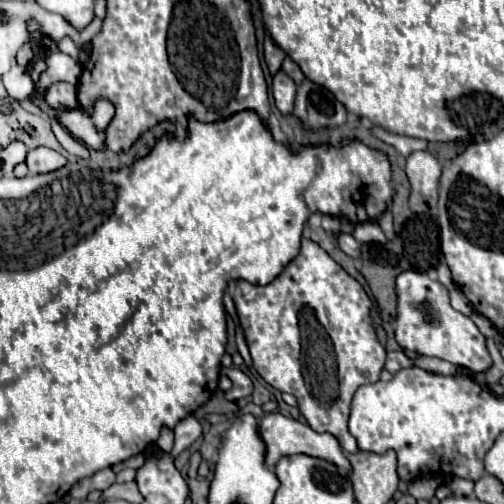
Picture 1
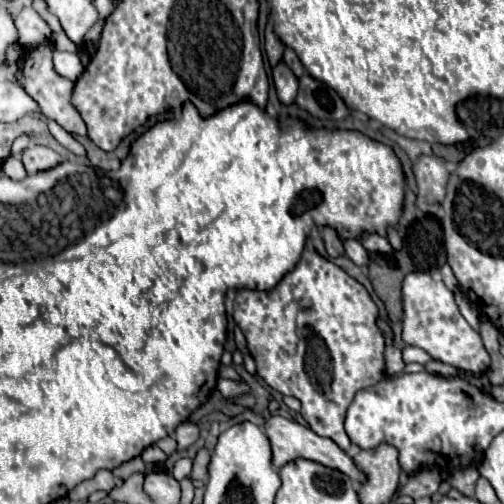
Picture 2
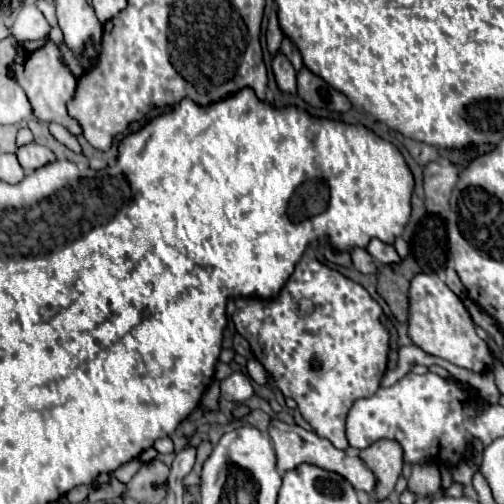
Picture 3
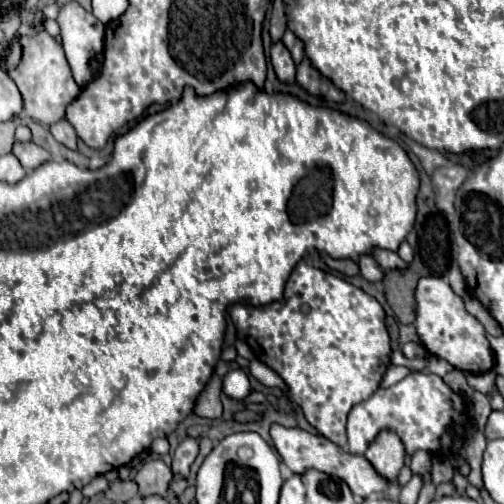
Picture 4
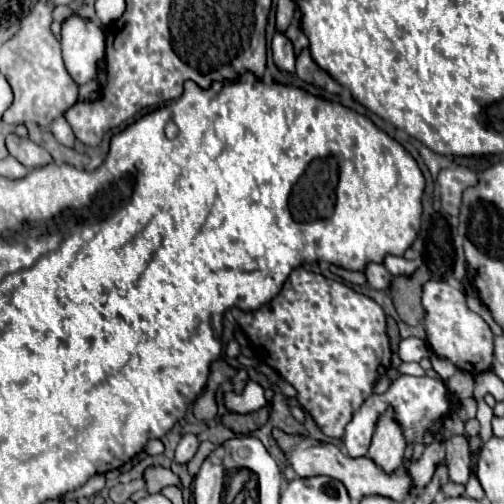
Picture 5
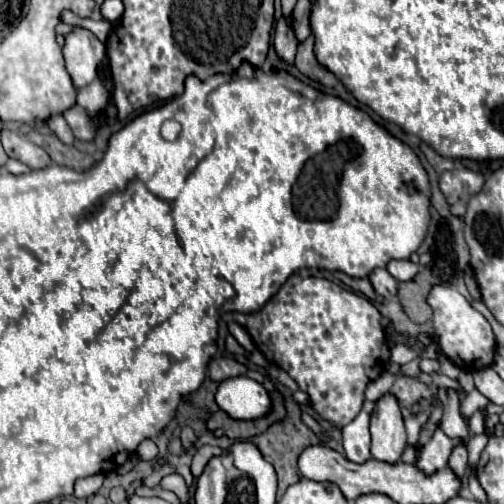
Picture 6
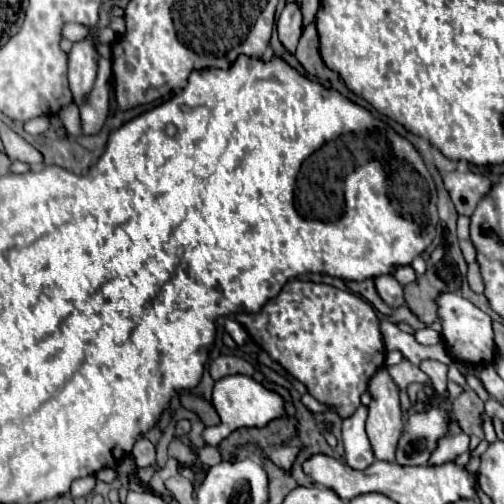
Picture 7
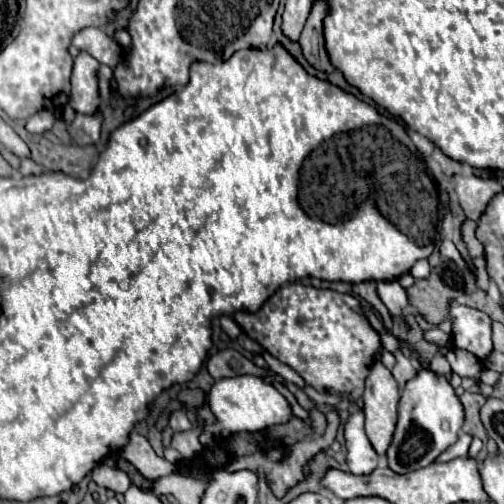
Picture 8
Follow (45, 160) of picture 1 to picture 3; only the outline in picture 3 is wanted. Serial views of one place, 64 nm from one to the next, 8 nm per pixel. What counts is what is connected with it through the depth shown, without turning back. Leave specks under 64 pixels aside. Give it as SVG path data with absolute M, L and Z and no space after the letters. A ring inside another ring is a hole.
M34 142L18 148L16 156L18 156L18 160L20 160L20 164L26 172L34 172L34 170L38 170L38 168L56 160L56 154L50 148L34 144Z

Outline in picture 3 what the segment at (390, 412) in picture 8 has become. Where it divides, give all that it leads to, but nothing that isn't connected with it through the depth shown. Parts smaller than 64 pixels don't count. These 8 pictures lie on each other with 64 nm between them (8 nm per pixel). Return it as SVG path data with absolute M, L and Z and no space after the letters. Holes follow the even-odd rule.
M378 440L368 450L360 450L360 460L374 472L376 486L370 492L372 500L384 500L396 486L402 472L402 448L394 440Z

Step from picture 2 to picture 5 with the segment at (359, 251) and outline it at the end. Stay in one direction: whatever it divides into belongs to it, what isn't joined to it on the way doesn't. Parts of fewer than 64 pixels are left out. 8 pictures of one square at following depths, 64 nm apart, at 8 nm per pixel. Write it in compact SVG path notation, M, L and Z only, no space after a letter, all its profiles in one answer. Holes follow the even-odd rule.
M376 262L366 264L364 274L366 274L366 280L368 280L368 284L370 284L372 288L376 288L376 290L386 290L386 288L390 288L392 276L390 276L390 272L388 272L382 264L376 264Z

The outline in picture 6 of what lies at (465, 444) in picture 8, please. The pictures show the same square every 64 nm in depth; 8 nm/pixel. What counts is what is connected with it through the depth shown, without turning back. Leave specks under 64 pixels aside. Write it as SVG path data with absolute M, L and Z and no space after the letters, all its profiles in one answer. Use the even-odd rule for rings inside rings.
M440 428L434 432L432 440L424 446L420 460L416 460L416 468L424 472L424 476L432 476L432 472L438 472L440 468L446 468L448 456L452 448L460 442L460 438L448 438Z

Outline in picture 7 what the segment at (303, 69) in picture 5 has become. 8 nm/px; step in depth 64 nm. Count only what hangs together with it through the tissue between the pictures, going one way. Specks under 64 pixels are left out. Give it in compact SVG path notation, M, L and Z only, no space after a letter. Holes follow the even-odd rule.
M308 24L306 30L302 32L302 38L296 48L296 60L304 66L304 70L320 80L332 80L334 72L322 62L320 52L318 52L318 32L316 24Z

